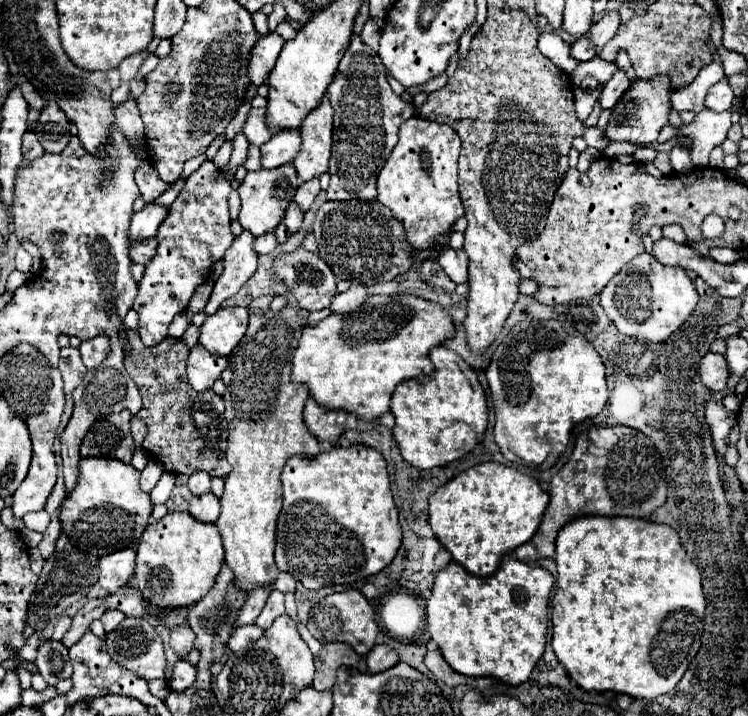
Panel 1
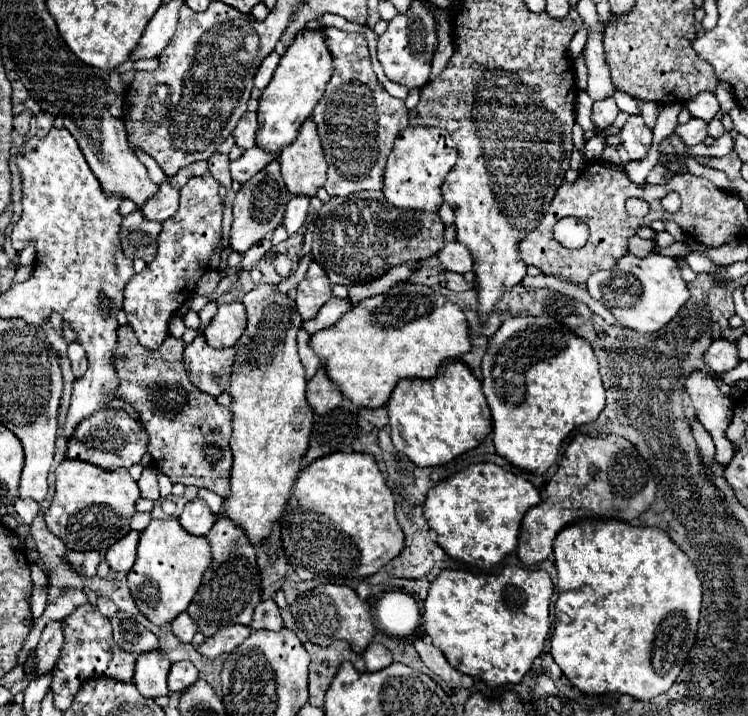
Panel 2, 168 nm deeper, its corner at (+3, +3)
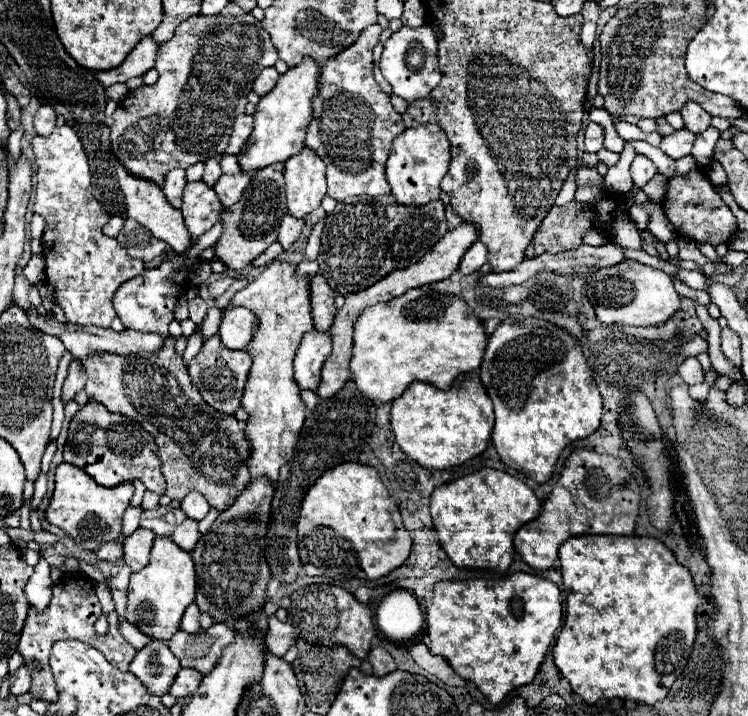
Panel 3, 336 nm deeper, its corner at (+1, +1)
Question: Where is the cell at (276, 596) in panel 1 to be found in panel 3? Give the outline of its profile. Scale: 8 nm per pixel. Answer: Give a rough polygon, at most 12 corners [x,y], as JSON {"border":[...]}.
{"border":[[276,616],[268,618],[266,646],[284,656],[296,642],[290,624]]}

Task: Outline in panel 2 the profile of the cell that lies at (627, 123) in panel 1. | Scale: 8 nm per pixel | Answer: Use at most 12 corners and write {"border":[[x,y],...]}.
{"border":[[640,114],[628,116],[618,132],[632,160],[642,160],[652,130]]}

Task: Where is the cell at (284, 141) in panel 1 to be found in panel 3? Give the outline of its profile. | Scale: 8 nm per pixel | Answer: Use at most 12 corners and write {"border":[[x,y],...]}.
{"border":[[224,174],[214,186],[222,208],[240,200],[252,174]]}

